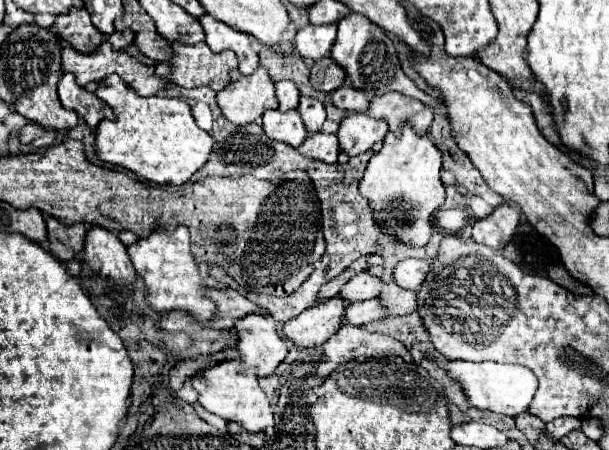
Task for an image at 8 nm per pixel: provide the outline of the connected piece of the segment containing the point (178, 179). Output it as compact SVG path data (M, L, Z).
M117 75L100 81L95 94L101 90L101 99L115 111L113 121L101 121L97 127L97 155L101 161L121 165L133 171L137 177L161 183L161 185L183 185L189 177L199 171L213 151L213 137L197 127L189 103L171 97L143 97Z

